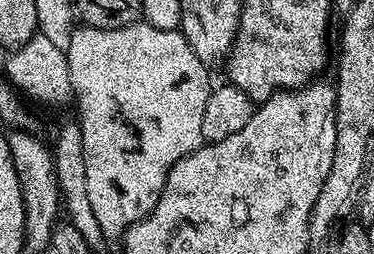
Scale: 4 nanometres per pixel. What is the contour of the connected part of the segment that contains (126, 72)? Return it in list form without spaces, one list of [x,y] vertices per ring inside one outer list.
[[[145,22],[129,24],[120,30],[100,30],[99,28],[75,27],[72,38],[65,49],[68,70],[71,72],[73,88],[73,103],[78,103],[77,115],[82,125],[84,138],[84,179],[88,181],[88,202],[92,202],[92,211],[96,214],[96,222],[100,222],[100,230],[107,238],[121,237],[134,223],[142,220],[156,206],[160,194],[164,190],[164,182],[172,170],[172,166],[180,158],[192,154],[201,148],[204,141],[202,127],[204,126],[204,106],[208,106],[208,98],[212,91],[207,65],[196,58],[192,46],[182,37],[181,31],[156,30],[156,26],[148,26]]]

